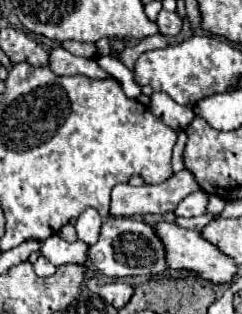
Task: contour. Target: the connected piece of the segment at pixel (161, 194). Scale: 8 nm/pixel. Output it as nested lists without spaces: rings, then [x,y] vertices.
[[[181,170],[177,174],[173,174],[169,180],[165,180],[163,184],[143,184],[139,188],[129,186],[129,184],[117,184],[111,192],[111,216],[145,216],[145,214],[167,214],[173,212],[175,206],[189,196],[191,192],[197,192],[199,184],[195,182],[195,178],[191,176],[189,170]]]

